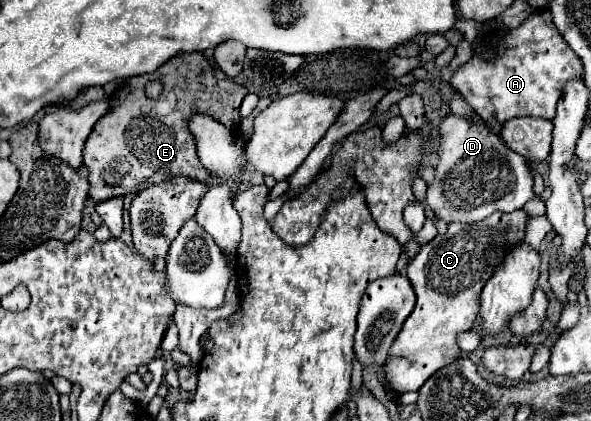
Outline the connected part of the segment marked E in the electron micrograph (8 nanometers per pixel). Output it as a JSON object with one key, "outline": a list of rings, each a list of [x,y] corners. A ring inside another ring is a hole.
{"outline":[[[199,51],[177,53],[152,74],[129,77],[127,83],[115,93],[115,99],[111,99],[107,115],[95,123],[85,143],[83,165],[89,169],[89,197],[99,203],[111,197],[129,195],[139,187],[143,191],[179,175],[201,183],[211,181],[197,159],[187,119],[193,109],[197,109],[213,113],[219,123],[235,131],[239,127],[239,105],[245,95],[247,89],[243,85],[217,77],[209,59]],[[151,79],[161,79],[165,85],[159,99],[145,97],[143,87]]]}

